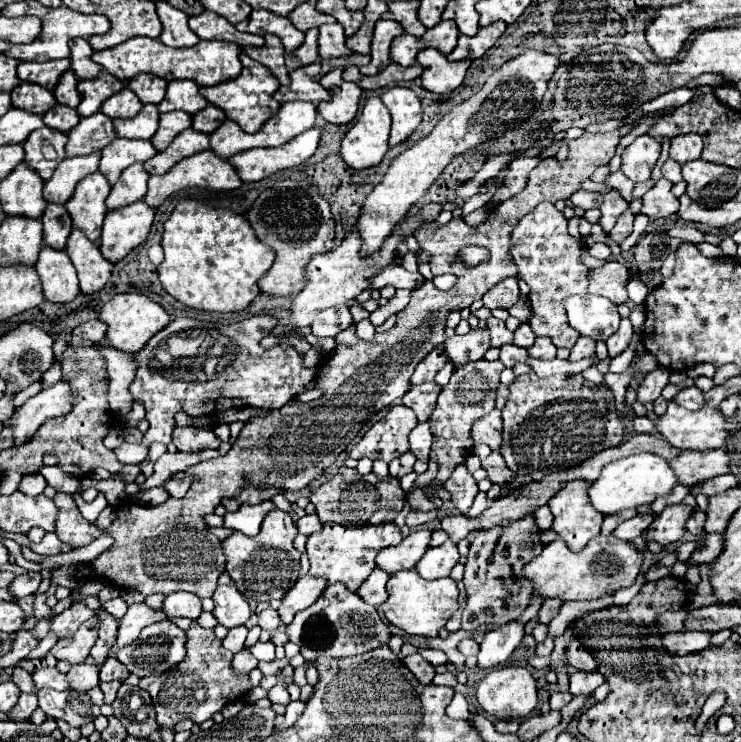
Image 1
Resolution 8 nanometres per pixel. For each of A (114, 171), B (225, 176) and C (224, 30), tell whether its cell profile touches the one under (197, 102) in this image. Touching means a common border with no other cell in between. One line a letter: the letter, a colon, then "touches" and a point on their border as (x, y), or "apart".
A: apart
B: apart
C: apart

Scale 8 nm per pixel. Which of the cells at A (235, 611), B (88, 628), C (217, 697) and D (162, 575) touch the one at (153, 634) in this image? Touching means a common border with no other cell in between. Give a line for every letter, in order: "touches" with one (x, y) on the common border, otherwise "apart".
A: apart
B: apart
C: touches (174, 664)
D: apart

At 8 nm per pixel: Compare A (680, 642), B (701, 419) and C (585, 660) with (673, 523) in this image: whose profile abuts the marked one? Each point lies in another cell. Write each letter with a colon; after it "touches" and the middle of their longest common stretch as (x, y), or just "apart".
A: apart
B: apart
C: apart

